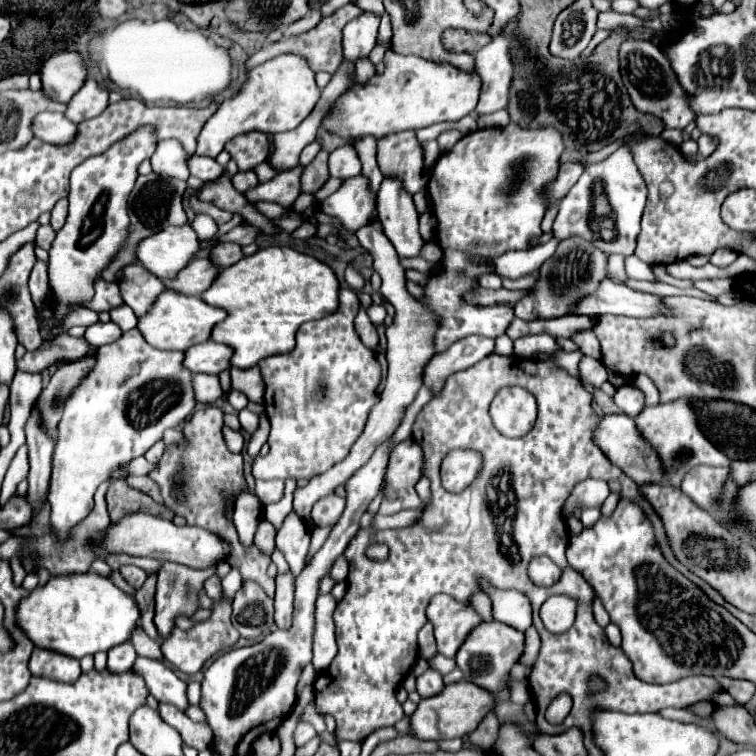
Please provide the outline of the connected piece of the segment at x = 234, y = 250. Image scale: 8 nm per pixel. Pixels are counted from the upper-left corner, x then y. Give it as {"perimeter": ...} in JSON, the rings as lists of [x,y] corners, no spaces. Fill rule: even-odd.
{"perimeter":[[[220,242],[210,252],[210,262],[216,264],[218,268],[226,268],[226,266],[238,262],[240,258],[242,258],[240,246],[238,244],[230,244],[230,242]]]}

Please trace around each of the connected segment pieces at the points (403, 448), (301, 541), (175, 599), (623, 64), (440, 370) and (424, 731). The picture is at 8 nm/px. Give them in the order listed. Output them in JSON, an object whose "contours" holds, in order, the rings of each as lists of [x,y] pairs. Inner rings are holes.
{"contours":[[[[404,440],[394,446],[390,454],[390,468],[386,472],[386,484],[382,486],[382,504],[378,514],[396,514],[400,510],[418,510],[422,506],[414,486],[424,476],[422,448],[412,440]]],[[[294,510],[286,516],[282,528],[276,534],[275,543],[283,553],[294,578],[297,578],[305,567],[310,545],[310,530]]],[[[164,562],[158,572],[156,584],[156,616],[154,624],[160,636],[166,636],[174,628],[174,616],[196,612],[198,590],[204,586],[208,574],[204,570],[186,568],[184,564]]],[[[626,40],[620,50],[620,72],[624,86],[630,94],[630,100],[638,112],[652,114],[664,122],[664,128],[686,128],[696,116],[686,108],[686,98],[682,96],[682,88],[678,88],[678,80],[674,80],[674,72],[670,72],[670,64],[662,56],[662,50],[654,44]]],[[[466,336],[456,340],[446,352],[436,354],[424,368],[424,384],[438,394],[450,374],[466,370],[494,352],[494,340],[484,336]]],[[[462,680],[456,684],[448,684],[440,694],[432,698],[420,700],[418,708],[410,714],[410,730],[412,736],[420,740],[446,740],[446,738],[464,738],[474,732],[478,722],[492,710],[492,694]]]]}

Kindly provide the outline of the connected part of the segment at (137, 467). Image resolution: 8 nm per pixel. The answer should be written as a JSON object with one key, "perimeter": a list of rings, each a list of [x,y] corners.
{"perimeter":[[[140,456],[138,460],[132,460],[132,464],[126,464],[130,474],[142,474],[142,476],[148,476],[152,472],[152,468],[156,468],[156,466],[158,464],[150,464],[144,456]]]}

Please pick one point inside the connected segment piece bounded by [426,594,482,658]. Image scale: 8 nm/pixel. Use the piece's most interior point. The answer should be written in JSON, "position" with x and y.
{"position":[452,621]}

